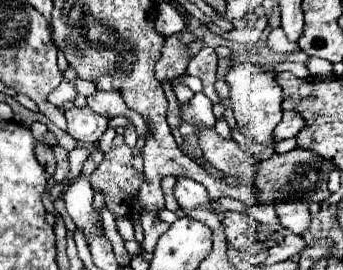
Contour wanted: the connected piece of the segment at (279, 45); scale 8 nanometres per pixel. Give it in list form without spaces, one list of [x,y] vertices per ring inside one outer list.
[[[282,28],[272,31],[268,37],[267,44],[275,52],[291,54],[299,51],[297,43],[290,42]]]

